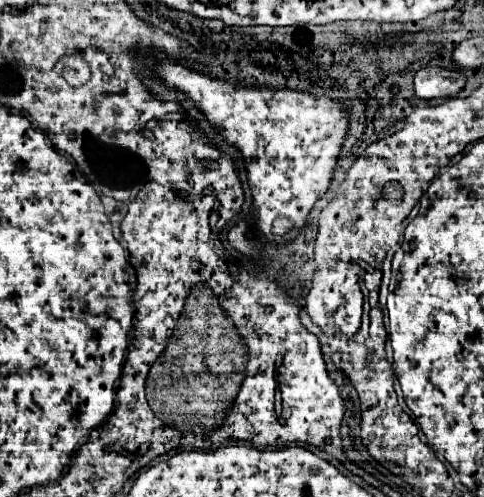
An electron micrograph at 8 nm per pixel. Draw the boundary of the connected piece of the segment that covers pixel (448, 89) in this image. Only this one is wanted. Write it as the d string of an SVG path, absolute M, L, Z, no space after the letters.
M425 67L415 75L415 93L421 99L435 97L453 97L465 87L465 75L453 69L441 67Z

